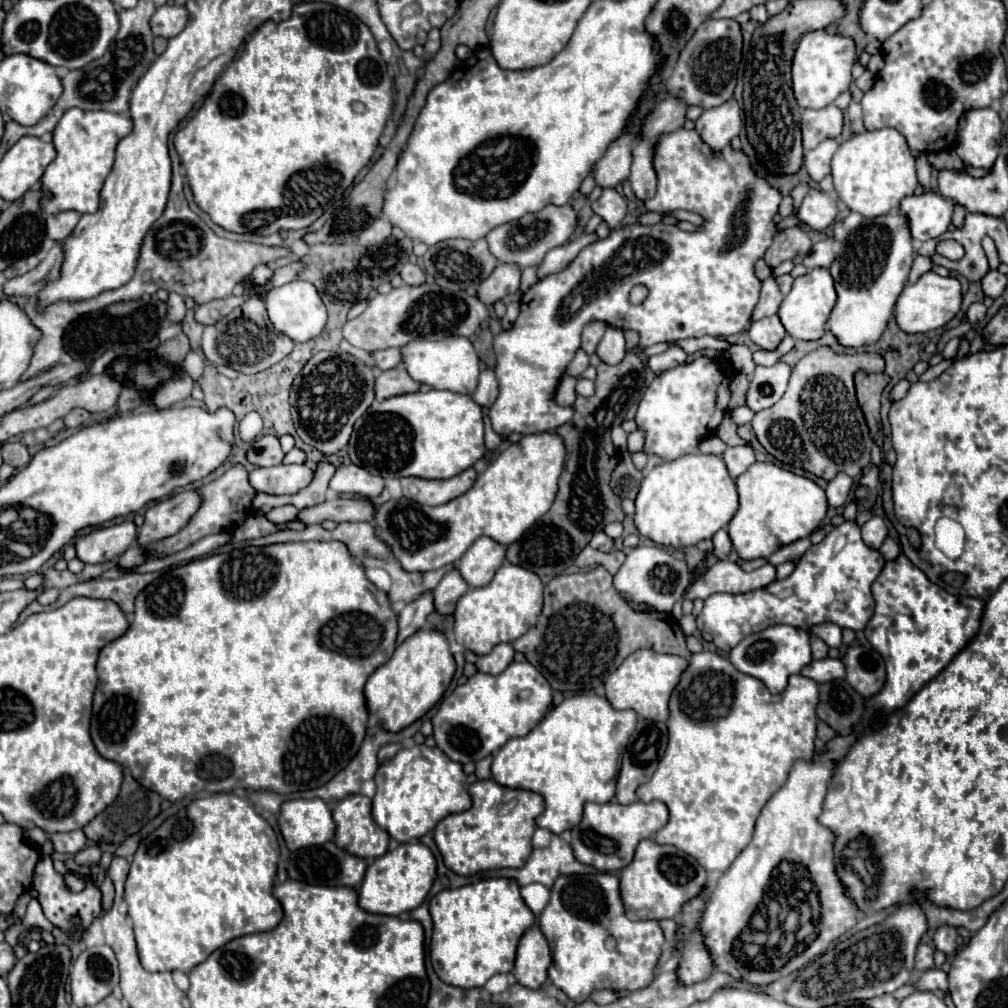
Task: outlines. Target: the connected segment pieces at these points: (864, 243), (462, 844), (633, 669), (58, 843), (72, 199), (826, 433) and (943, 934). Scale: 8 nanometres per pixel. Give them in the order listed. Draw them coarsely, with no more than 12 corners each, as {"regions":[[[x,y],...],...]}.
{"regions":[[[904,214],[866,220],[830,268],[826,322],[846,348],[878,342],[906,284]],[[478,780],[434,828],[460,876],[524,866],[544,798]],[[630,654],[604,682],[616,710],[668,720],[686,660]],[[82,830],[50,834],[54,852],[76,854],[88,844]],[[68,110],[40,180],[46,214],[96,212],[128,114]],[[822,346],[754,416],[782,464],[832,480],[870,464],[854,374],[874,354]],[[940,926],[934,932],[936,950],[954,956],[956,928]]]}

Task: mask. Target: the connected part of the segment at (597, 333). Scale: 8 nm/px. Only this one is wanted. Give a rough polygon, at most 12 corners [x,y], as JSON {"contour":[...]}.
{"contour":[[590,322],[582,332],[582,350],[596,352],[606,328],[604,322]]}

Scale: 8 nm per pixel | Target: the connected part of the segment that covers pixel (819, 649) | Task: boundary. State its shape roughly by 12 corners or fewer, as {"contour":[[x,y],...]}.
{"contour":[[818,637],[811,640],[813,659],[827,657],[829,647]]}

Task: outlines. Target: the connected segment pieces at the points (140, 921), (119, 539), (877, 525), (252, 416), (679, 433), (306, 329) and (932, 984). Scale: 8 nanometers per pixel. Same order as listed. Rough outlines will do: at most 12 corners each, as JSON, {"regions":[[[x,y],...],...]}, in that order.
{"regions":[[[198,798],[140,842],[142,966],[188,972],[272,930],[274,830]],[[132,520],[98,528],[76,542],[86,564],[118,560],[136,540]],[[880,516],[862,526],[862,538],[868,546],[882,546],[888,530]],[[248,413],[239,423],[240,437],[252,442],[263,428],[261,416]],[[708,356],[658,374],[634,418],[642,452],[696,454],[736,372]],[[310,282],[270,290],[268,318],[292,342],[324,330],[326,306]],[[938,968],[912,982],[920,992],[948,990],[948,976]]]}

